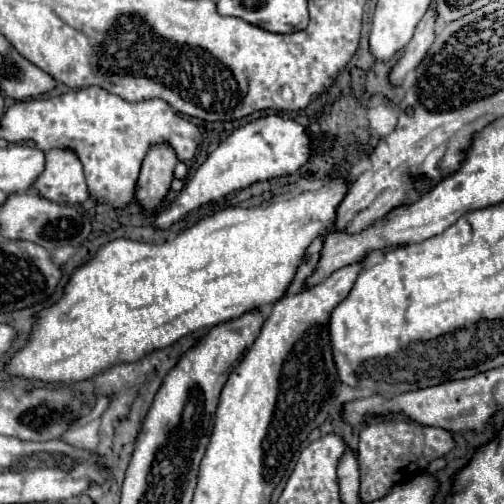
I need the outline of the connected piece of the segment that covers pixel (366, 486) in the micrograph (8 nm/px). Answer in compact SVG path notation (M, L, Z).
M380 419L362 427L358 443L360 463L360 501L372 503L390 493L390 489L406 479L408 473L426 471L428 463L450 453L456 447L450 431L440 427L428 427L410 419Z

